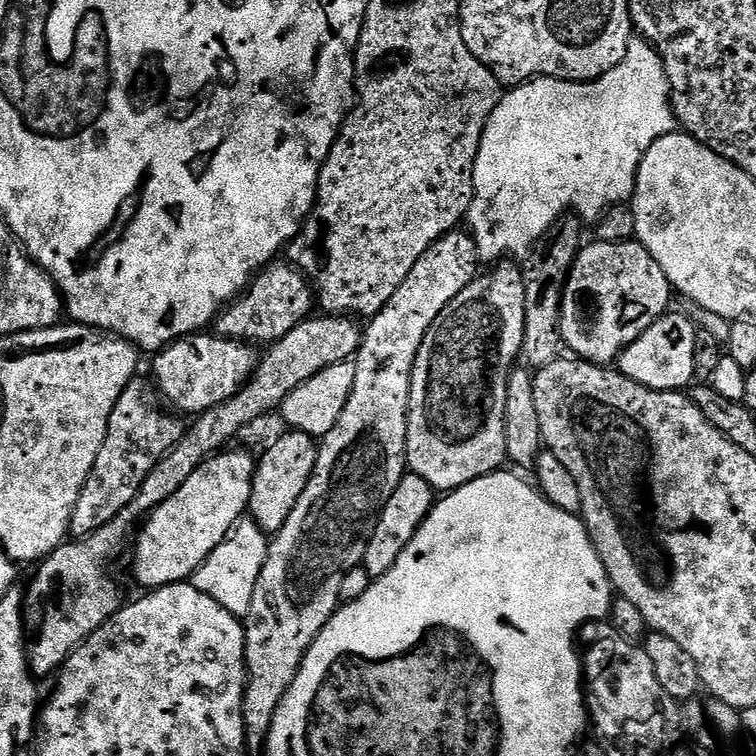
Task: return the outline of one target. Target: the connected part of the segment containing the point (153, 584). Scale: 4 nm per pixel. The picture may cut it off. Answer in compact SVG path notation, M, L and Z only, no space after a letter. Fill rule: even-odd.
M224 450L210 459L162 506L158 506L144 521L134 540L132 572L141 589L151 590L167 584L187 581L210 558L210 554L240 523L248 512L252 480L256 477L257 461L244 452Z

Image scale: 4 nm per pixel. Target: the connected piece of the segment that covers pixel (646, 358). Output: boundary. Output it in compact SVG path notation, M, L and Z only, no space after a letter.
M675 310L669 311L654 322L635 340L629 348L625 348L618 357L619 371L647 388L659 392L675 392L684 390L693 383L694 346L696 345L697 325L692 325L688 316Z

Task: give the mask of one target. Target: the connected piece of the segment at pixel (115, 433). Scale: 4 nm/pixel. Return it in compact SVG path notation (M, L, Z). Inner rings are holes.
M137 378L128 383L126 390L122 390L122 398L118 398L114 406L114 414L110 414L106 442L102 442L102 450L98 450L98 458L94 458L94 466L86 478L86 486L82 486L82 494L78 496L78 506L74 508L70 529L73 537L88 536L94 530L106 526L106 522L110 522L110 518L114 518L114 514L118 514L122 506L133 500L142 482L146 482L146 474L150 474L150 470L154 470L154 466L158 466L166 453L174 450L174 446L183 438L186 424L179 419L183 420L162 403L162 397L151 379Z

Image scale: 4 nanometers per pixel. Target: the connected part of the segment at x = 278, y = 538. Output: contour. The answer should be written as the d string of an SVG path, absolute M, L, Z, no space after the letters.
M460 231L447 232L441 240L434 242L434 246L430 246L430 250L418 258L406 282L394 290L394 298L390 298L384 309L367 321L368 328L366 324L360 351L354 357L356 378L346 410L342 412L342 418L334 422L334 430L330 430L319 441L318 462L310 482L306 482L306 490L302 490L302 498L298 498L298 506L290 510L286 526L282 526L282 530L271 537L266 562L262 566L262 574L258 574L258 586L254 586L254 598L243 621L246 687L242 718L249 753L265 751L274 714L286 690L290 690L294 678L299 674L310 646L326 622L332 620L337 608L341 607L342 582L350 570L363 565L374 526L386 502L390 502L390 494L398 490L398 482L402 482L406 475L408 407L416 355L438 314L442 314L442 310L446 310L446 306L450 306L450 302L454 302L454 298L458 298L466 286L470 286L470 282L478 275L476 267L482 264L475 240L467 231Z

